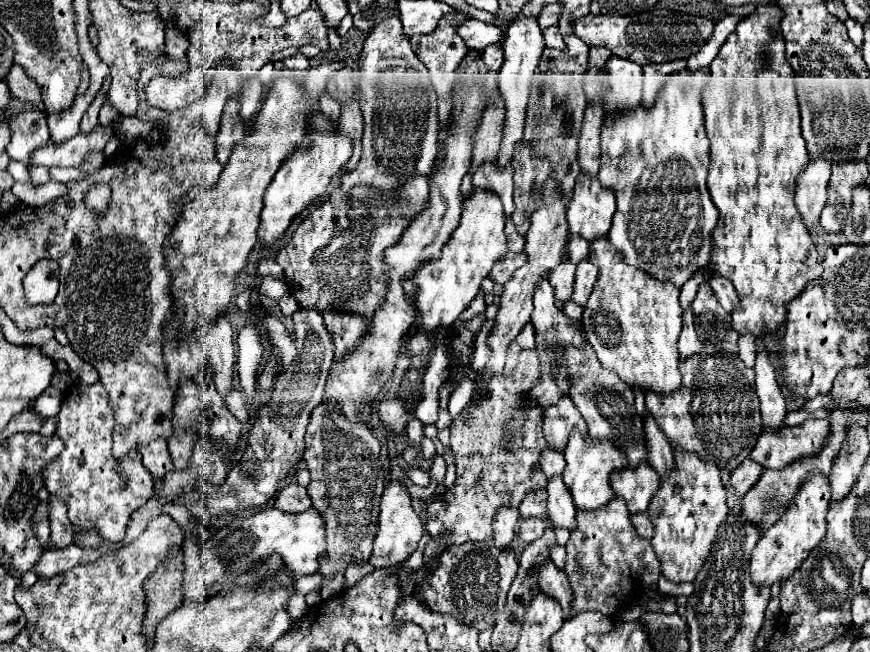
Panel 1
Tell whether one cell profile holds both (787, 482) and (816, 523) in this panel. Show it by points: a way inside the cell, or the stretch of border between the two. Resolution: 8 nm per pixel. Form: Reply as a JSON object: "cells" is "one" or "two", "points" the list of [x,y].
{"cells":"two","points":[[770,527],[779,521],[788,504],[799,493],[800,486],[807,481],[807,477],[814,476],[815,473],[821,473],[822,476],[829,477]]}

